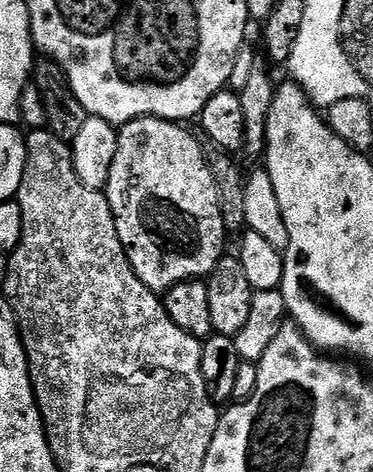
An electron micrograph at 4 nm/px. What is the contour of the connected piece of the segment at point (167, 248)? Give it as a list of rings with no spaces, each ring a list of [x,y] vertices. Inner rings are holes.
[[[140,116],[129,124],[119,125],[118,150],[114,150],[106,189],[126,258],[134,274],[157,294],[187,280],[204,280],[216,269],[226,252],[218,186],[214,186],[214,174],[210,174],[205,145],[200,145],[184,128],[187,127],[183,123],[157,116]]]

